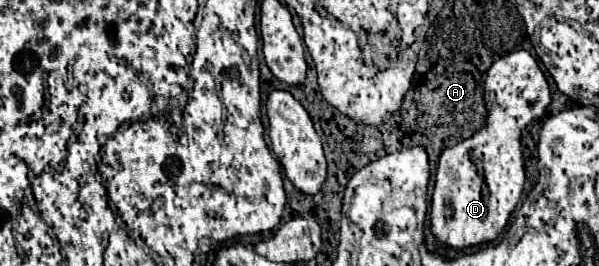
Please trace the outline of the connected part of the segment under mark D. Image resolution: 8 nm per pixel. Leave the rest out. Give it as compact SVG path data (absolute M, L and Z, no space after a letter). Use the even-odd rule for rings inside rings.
M513 51L491 65L485 77L483 97L485 97L485 109L487 109L485 127L481 127L469 139L463 139L457 145L447 147L443 151L443 159L439 161L437 173L435 173L435 191L431 201L431 231L439 245L447 245L453 249L479 245L481 241L493 241L505 227L511 211L519 203L519 197L525 185L521 131L533 119L541 117L545 107L551 101L547 79L543 71L539 69L537 61L527 51Z

